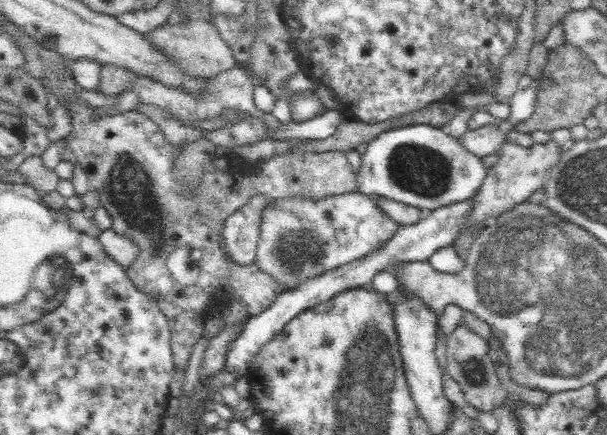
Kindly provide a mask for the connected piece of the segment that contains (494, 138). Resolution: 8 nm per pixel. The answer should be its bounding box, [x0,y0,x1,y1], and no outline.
[461,120,507,156]

